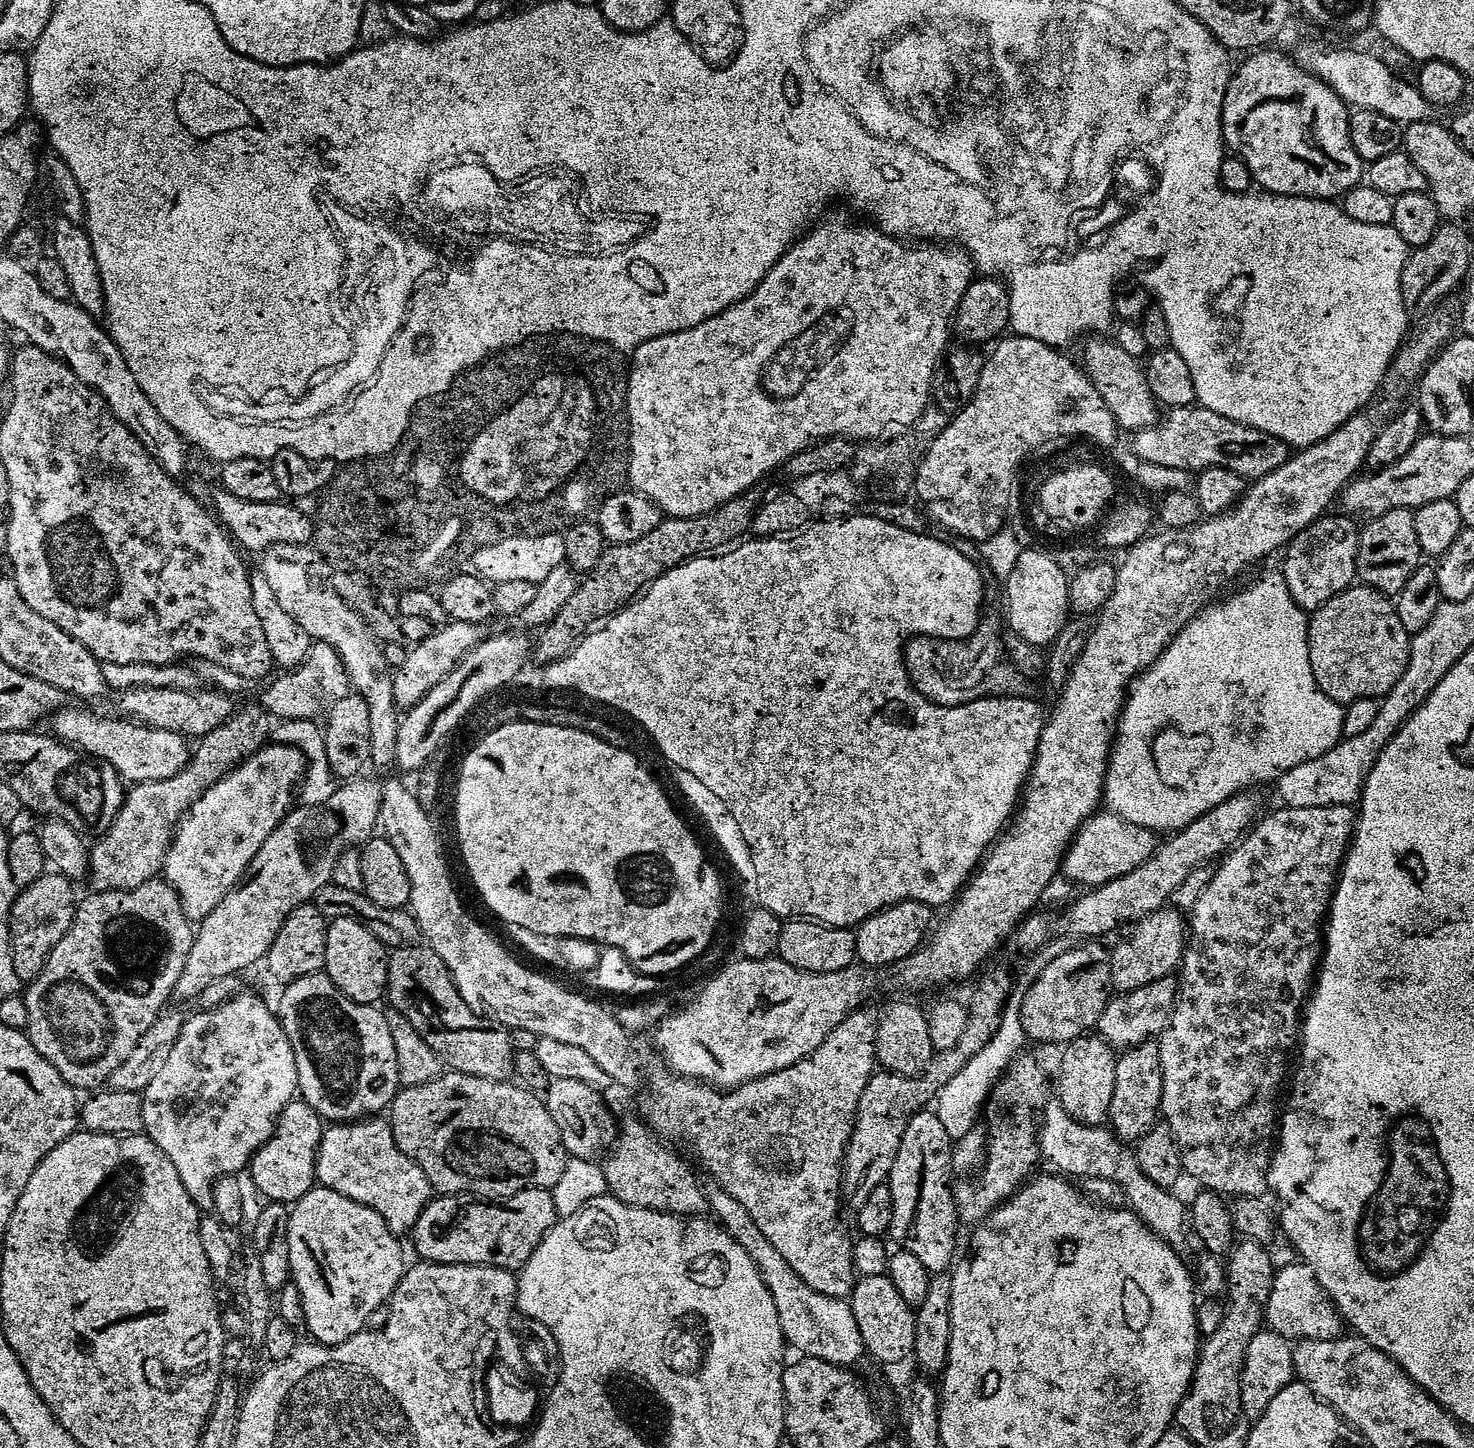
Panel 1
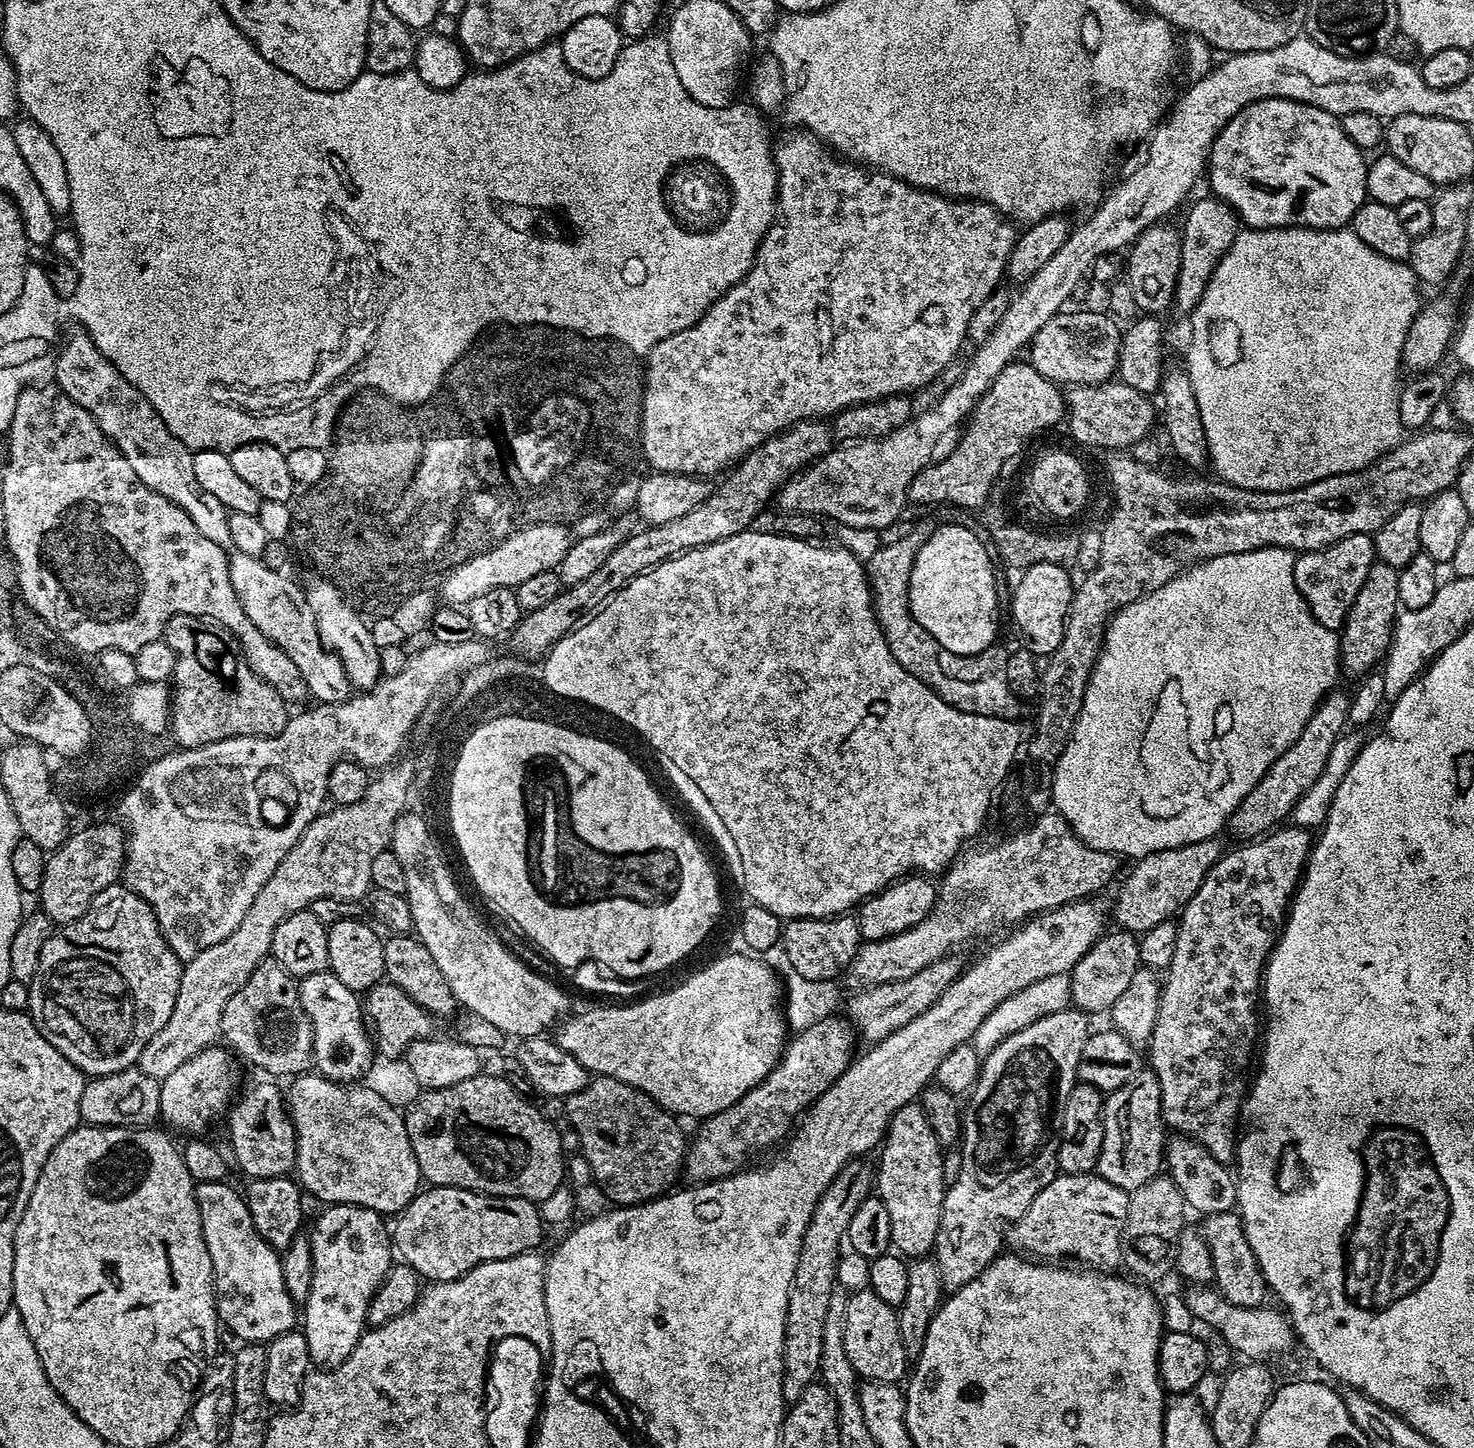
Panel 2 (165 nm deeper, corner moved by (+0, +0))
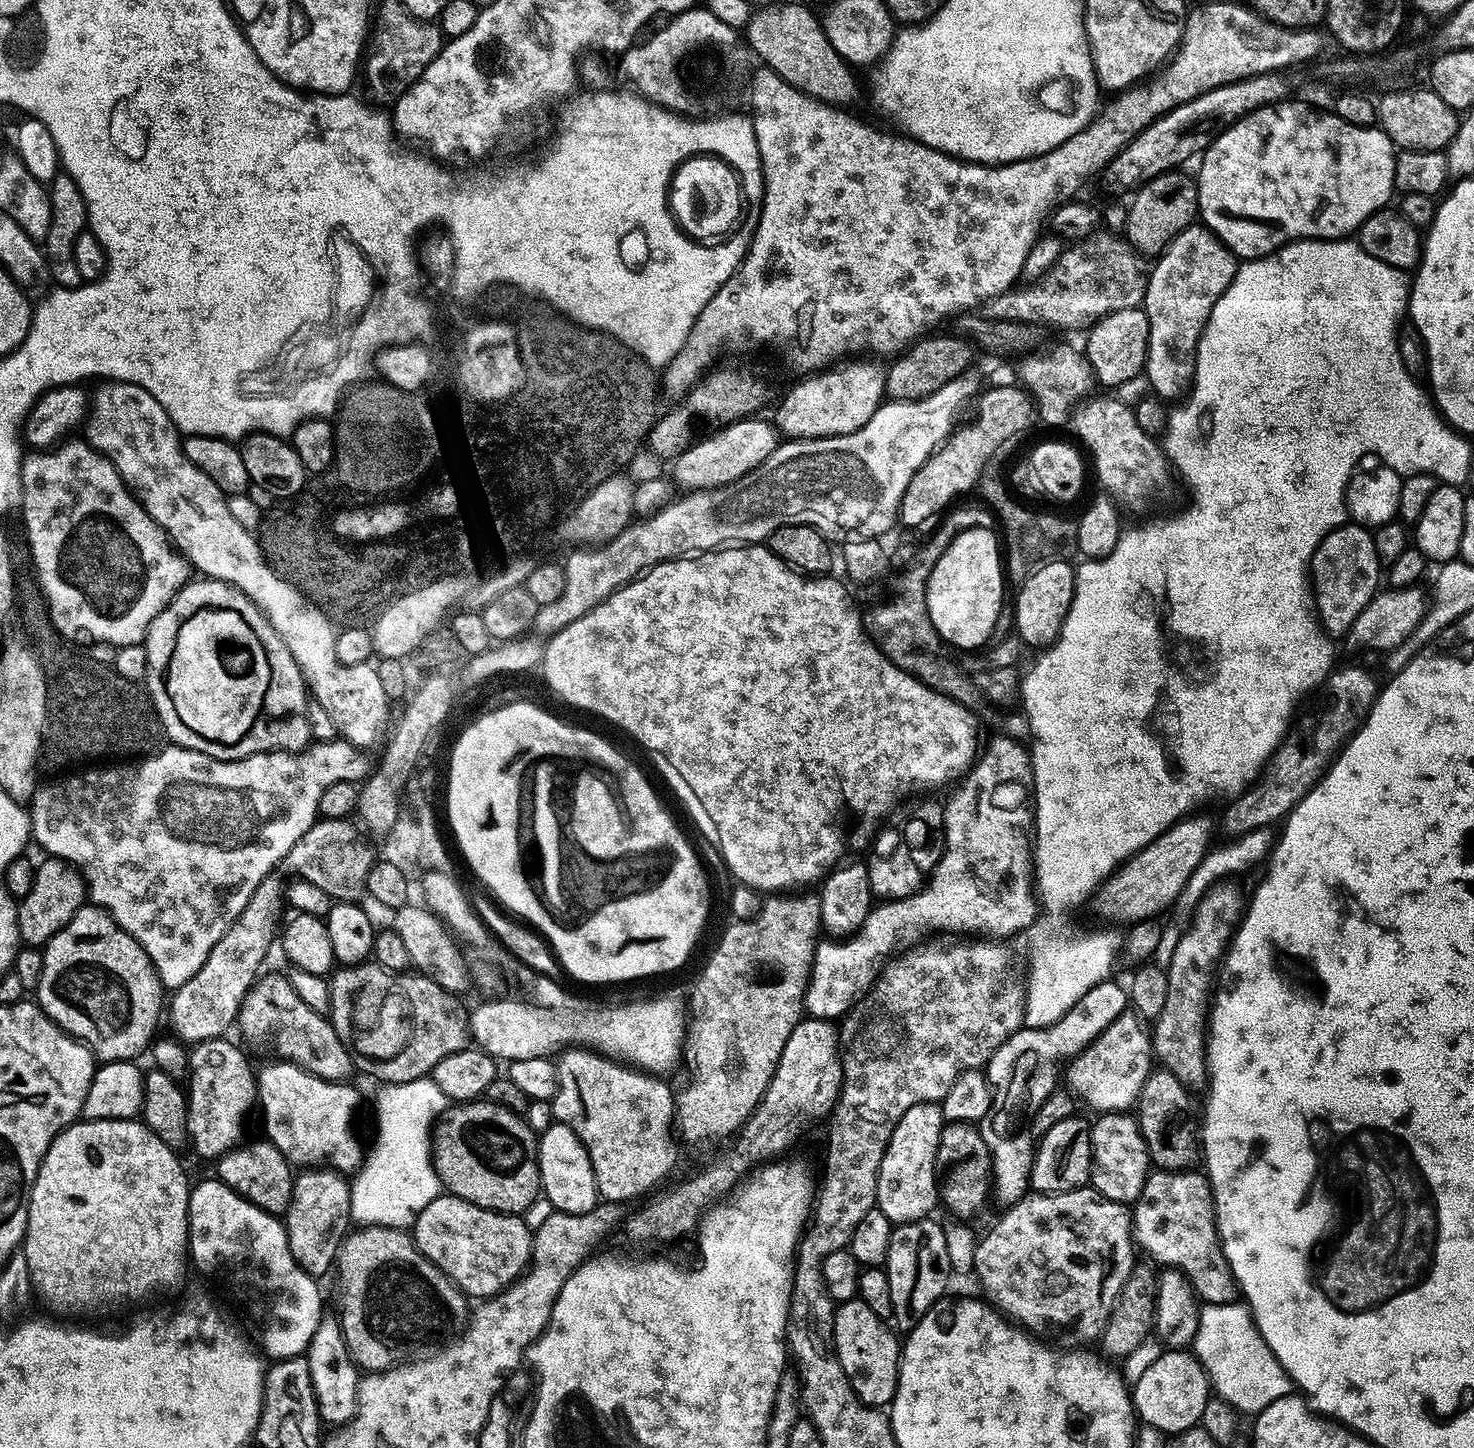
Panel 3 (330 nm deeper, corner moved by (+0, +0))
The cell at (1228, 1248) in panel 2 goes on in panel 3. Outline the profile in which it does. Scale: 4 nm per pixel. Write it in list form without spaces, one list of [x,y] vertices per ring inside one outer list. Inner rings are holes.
[[[1149,1171],[1148,1181],[1142,1186],[1140,1197],[1134,1201],[1131,1214],[1135,1243],[1139,1247],[1141,1244],[1157,1265],[1184,1272],[1201,1301],[1230,1304],[1237,1299],[1236,1279],[1216,1229],[1212,1187],[1208,1185],[1208,1177],[1203,1171]]]

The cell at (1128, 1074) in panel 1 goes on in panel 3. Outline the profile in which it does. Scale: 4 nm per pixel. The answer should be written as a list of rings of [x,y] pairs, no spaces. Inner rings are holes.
[[[1124,1110],[1106,1112],[1095,1117],[1092,1130],[1092,1178],[1091,1187],[1106,1198],[1119,1204],[1131,1205],[1140,1197],[1140,1191],[1148,1181],[1150,1159],[1147,1144],[1140,1132],[1135,1115]]]

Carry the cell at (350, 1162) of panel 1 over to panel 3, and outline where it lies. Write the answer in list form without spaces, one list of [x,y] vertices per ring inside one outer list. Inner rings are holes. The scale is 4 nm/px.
[[[285,1062],[269,1064],[272,1064],[269,1068],[261,1067],[258,1072],[258,1108],[261,1113],[264,1111],[263,1135],[293,1166],[327,1166],[341,1174],[355,1173],[366,1155],[352,1129],[352,1119],[360,1104],[359,1090],[351,1088],[348,1082],[323,1080],[298,1065]]]

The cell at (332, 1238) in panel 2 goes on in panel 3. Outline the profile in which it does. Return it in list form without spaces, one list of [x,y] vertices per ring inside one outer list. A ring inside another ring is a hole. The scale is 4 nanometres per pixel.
[[[321,1315],[318,1330],[314,1330],[314,1338],[308,1343],[306,1359],[310,1366],[310,1378],[321,1421],[325,1425],[332,1424],[331,1426],[347,1424],[355,1416],[358,1407],[356,1389],[360,1387],[361,1373],[356,1361],[348,1353],[340,1321],[335,1315]]]

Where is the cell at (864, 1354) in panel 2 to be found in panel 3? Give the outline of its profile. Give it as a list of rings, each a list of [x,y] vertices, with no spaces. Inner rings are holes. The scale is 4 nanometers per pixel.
[[[857,1298],[845,1300],[837,1307],[832,1331],[832,1346],[836,1349],[836,1357],[842,1370],[846,1370],[846,1378],[850,1378],[854,1386],[854,1394],[858,1394],[863,1404],[871,1404],[878,1409],[892,1403],[900,1373],[902,1351],[901,1341],[896,1341],[897,1333],[884,1324],[887,1324],[885,1317],[874,1314],[874,1310],[866,1306],[866,1302]]]

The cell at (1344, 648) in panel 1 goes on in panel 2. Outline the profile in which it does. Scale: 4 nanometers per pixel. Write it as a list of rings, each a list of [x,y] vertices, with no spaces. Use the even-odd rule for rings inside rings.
[[[1374,562],[1370,566],[1368,580],[1362,586],[1362,590],[1358,590],[1358,598],[1354,598],[1354,606],[1350,606],[1350,614],[1339,633],[1340,667],[1345,673],[1349,672],[1356,678],[1363,677],[1371,673],[1387,657],[1388,648],[1392,644],[1392,626],[1396,622],[1400,608],[1399,577],[1397,569],[1385,564]]]

